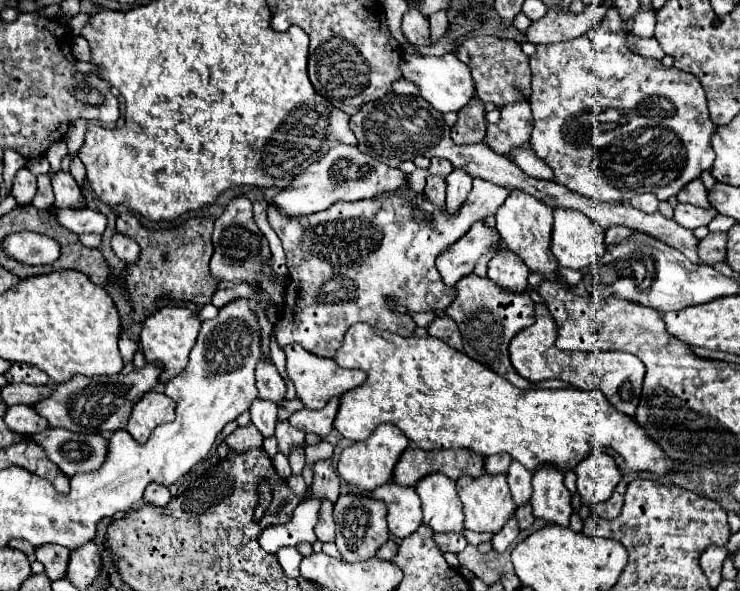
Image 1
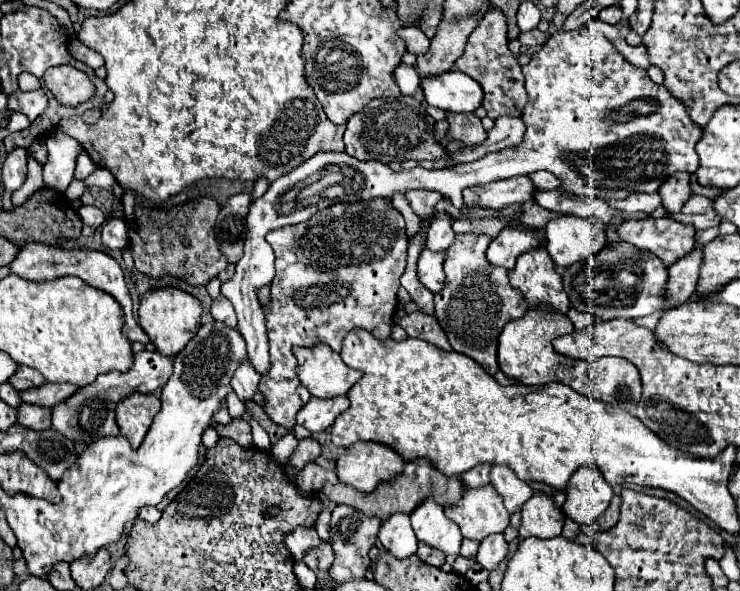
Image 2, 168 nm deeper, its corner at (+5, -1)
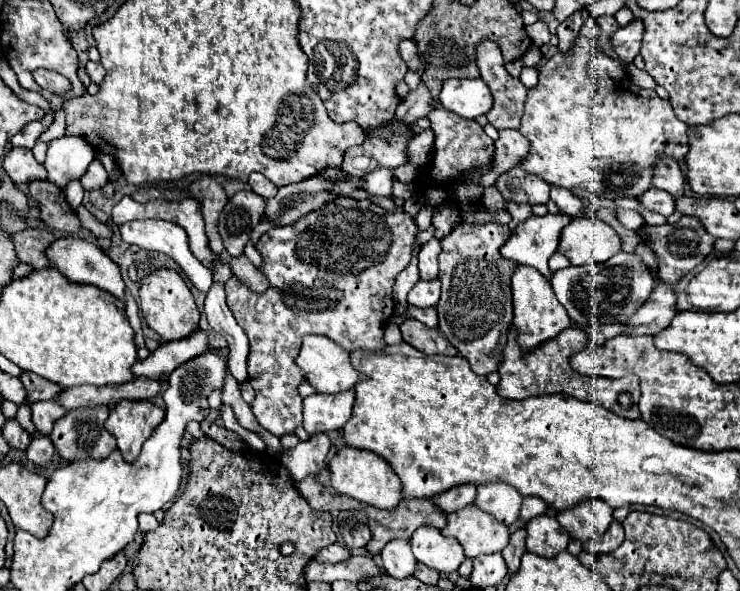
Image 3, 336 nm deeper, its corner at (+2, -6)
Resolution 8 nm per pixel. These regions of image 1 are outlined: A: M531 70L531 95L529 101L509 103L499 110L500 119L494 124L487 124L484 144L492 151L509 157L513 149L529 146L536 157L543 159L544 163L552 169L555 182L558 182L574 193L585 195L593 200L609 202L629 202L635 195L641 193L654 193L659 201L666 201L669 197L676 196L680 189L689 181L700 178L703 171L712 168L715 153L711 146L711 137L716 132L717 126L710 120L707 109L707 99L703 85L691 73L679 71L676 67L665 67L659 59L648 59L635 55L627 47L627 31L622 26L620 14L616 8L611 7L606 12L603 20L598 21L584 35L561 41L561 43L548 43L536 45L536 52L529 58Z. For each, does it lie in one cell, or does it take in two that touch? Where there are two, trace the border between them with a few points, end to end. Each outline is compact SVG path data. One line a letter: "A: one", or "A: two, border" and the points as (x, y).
A: two, border (529, 101), (533, 124), (528, 144)

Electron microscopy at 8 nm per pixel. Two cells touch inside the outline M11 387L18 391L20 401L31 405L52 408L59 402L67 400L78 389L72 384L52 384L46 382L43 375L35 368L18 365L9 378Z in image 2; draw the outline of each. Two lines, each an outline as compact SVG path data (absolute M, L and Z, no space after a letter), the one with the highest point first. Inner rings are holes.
M18 365L17 370L9 378L9 384L16 391L28 390L28 388L36 388L45 384L45 378L35 368L29 366Z
M46 382L42 386L36 386L36 388L18 391L18 396L20 396L22 403L52 408L59 402L67 400L77 389L77 386L68 383L52 384Z

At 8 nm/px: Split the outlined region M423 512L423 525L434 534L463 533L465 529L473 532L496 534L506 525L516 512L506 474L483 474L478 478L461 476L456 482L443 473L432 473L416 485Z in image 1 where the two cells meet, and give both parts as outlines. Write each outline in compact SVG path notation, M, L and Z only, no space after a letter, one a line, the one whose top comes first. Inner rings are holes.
M432 473L416 485L423 512L423 525L434 534L463 533L464 512L456 493L456 483L443 473Z
M483 474L478 478L461 476L455 483L463 506L464 526L469 531L496 534L516 512L517 506L512 500L506 474Z

